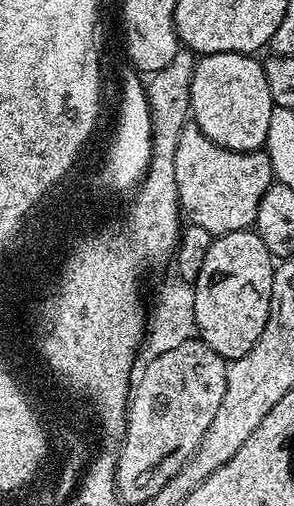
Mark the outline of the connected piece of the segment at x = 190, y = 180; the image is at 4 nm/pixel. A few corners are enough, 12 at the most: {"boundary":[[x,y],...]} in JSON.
{"boundary":[[189,120],[174,180],[213,236],[255,223],[274,181],[263,149],[214,144]]}

